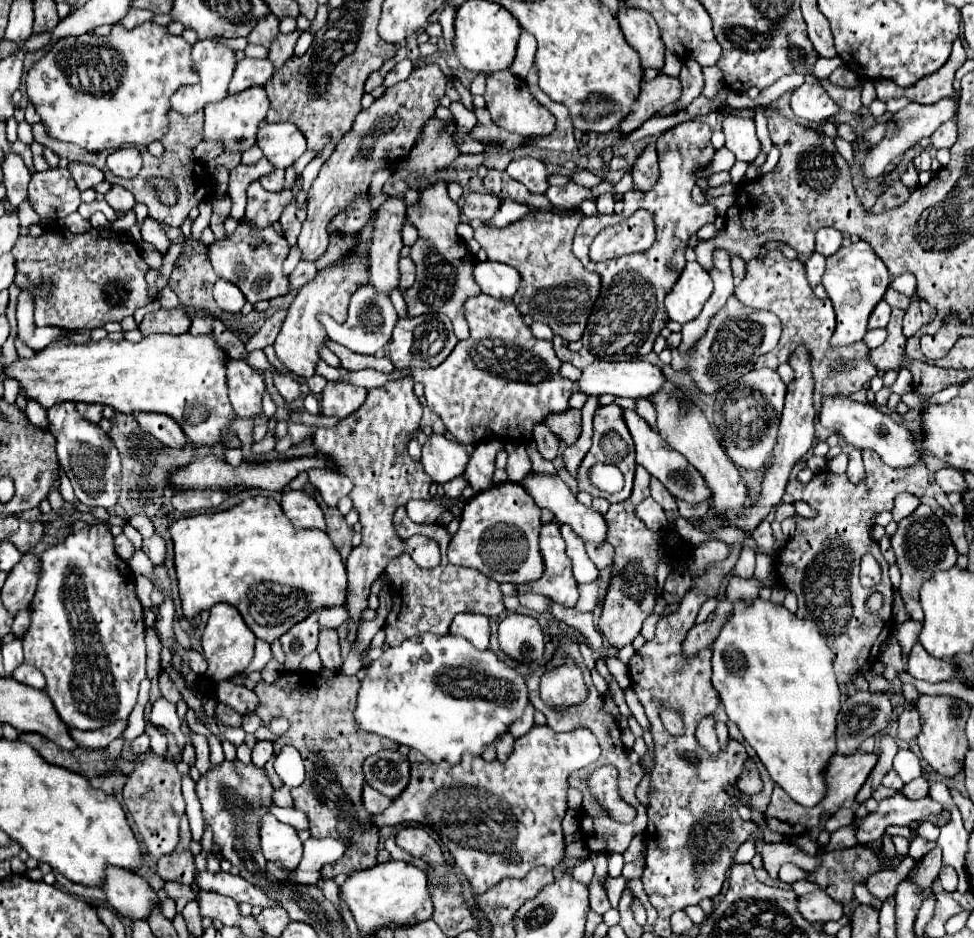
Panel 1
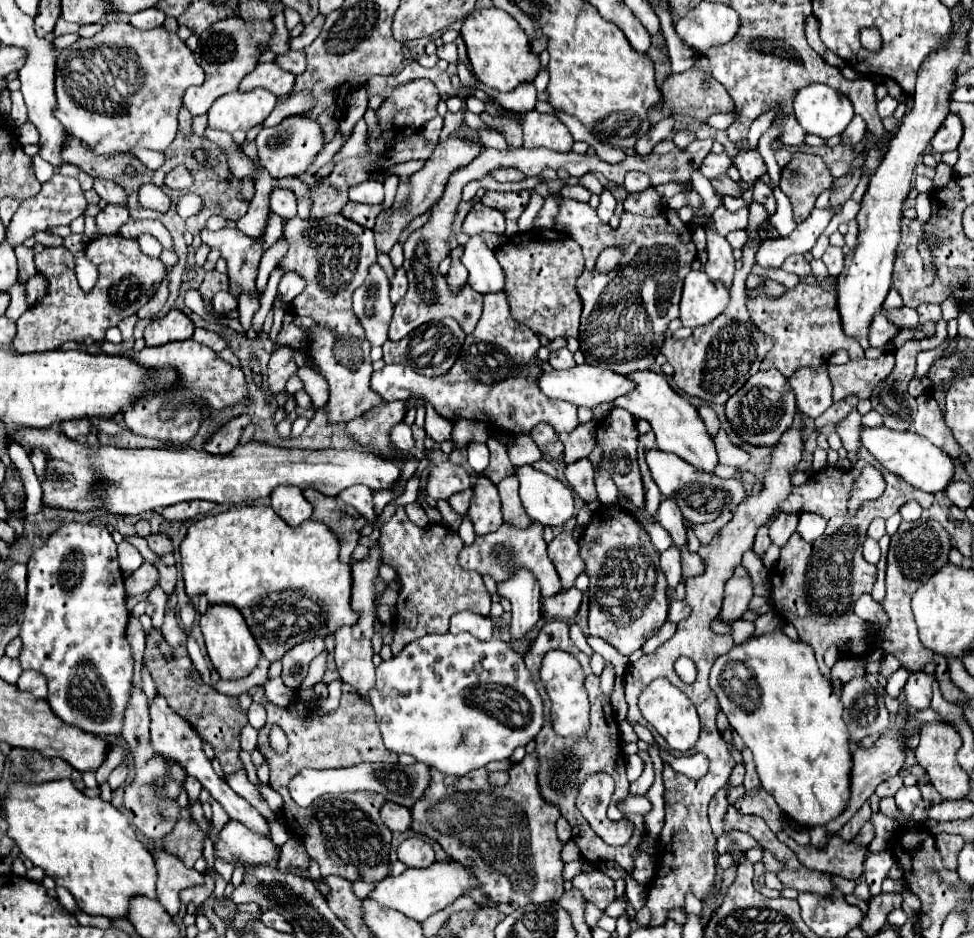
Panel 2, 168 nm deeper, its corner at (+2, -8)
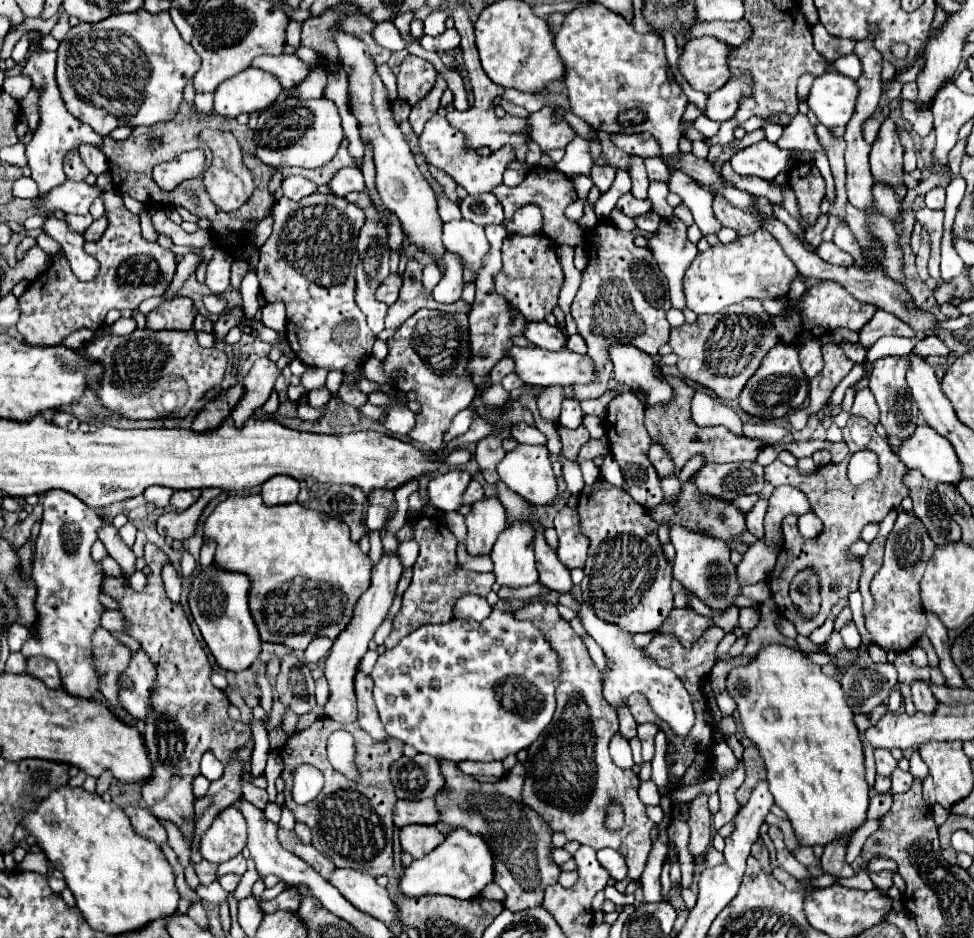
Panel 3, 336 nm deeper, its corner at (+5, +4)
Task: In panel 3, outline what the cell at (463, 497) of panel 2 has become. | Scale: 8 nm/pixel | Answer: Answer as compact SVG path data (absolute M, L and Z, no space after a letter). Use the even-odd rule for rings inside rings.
M472 479L470 485L468 485L468 489L466 489L466 493L464 493L464 503L472 505L472 503L482 501L482 499L484 499L484 489L482 489L482 485L478 481Z

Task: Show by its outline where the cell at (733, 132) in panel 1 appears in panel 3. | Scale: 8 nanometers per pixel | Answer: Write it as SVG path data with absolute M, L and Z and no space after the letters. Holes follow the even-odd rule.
M762 139L760 143L734 153L730 163L740 175L756 175L760 179L772 181L780 171L788 167L788 151L780 149L776 143Z

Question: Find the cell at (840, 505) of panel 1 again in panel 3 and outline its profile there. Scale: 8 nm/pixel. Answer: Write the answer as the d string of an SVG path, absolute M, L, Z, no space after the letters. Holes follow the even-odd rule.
M852 415L846 423L846 427L842 427L842 441L848 445L850 453L854 451L860 451L860 449L868 449L868 451L874 451L878 455L878 463L880 463L880 473L874 481L870 483L864 483L864 485L850 485L848 481L848 475L846 475L846 467L848 467L848 459L844 459L842 463L830 463L830 465L824 465L820 467L816 473L812 473L810 477L802 477L798 473L796 467L788 467L784 463L780 463L778 459L766 467L766 481L770 481L774 487L778 485L792 485L796 489L800 489L802 493L808 495L810 503L812 503L812 511L822 519L824 523L824 531L814 537L814 539L804 539L798 531L796 525L786 525L782 527L784 531L784 549L778 557L778 563L774 567L774 571L770 573L768 577L768 587L772 591L772 597L778 605L778 611L790 621L794 623L794 627L798 629L800 635L810 635L814 629L818 629L832 605L844 597L844 595L850 595L852 591L858 591L858 579L860 579L860 571L862 571L862 565L860 565L860 559L854 559L854 561L848 561L844 551L848 549L848 545L852 545L854 541L860 539L860 531L864 525L868 523L880 523L892 507L898 507L900 501L908 495L908 489L904 489L904 483L900 481L900 477L906 473L906 467L904 463L898 459L898 455L890 449L888 441L882 439L878 433L876 433L876 427L866 421L864 417L856 417ZM812 565L820 577L820 583L822 583L822 607L816 615L816 619L810 619L810 621L804 621L798 613L798 609L790 603L790 595L788 595L788 585L790 581L794 579L794 575Z

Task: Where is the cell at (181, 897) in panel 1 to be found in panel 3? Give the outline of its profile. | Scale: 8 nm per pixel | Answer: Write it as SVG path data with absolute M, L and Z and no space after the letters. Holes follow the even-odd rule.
M202 859L198 865L194 865L194 869L196 869L196 873L198 873L200 883L202 883L202 885L208 885L208 883L212 883L212 881L216 879L218 865L214 865L214 863L210 863L210 861L204 861L204 859Z

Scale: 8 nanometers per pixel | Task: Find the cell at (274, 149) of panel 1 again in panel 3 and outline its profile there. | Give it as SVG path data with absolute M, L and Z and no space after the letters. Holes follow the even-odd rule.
M286 99L270 105L260 113L258 125L254 129L256 157L272 167L304 167L316 169L326 165L344 141L344 131L340 123L340 113L334 101L320 99Z

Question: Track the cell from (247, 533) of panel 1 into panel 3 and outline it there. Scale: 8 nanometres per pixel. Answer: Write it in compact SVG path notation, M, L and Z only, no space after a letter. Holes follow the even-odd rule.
M260 495L228 497L206 519L204 537L206 541L216 539L218 543L214 565L250 577L250 611L262 641L286 645L294 651L304 651L316 637L334 641L348 627L356 601L370 587L372 561L360 551L358 543L350 539L348 525L320 511L308 511L298 503L268 507Z

